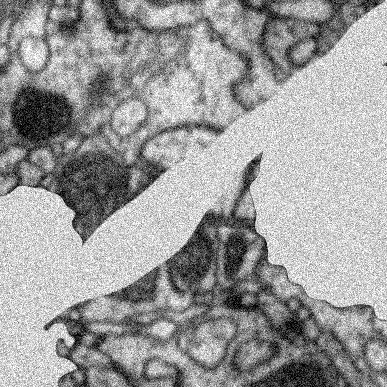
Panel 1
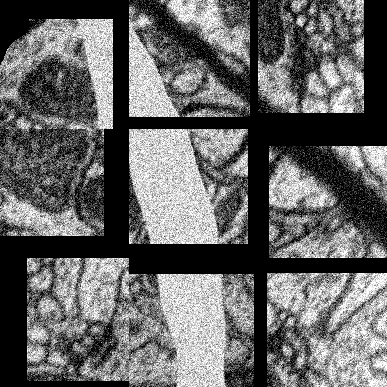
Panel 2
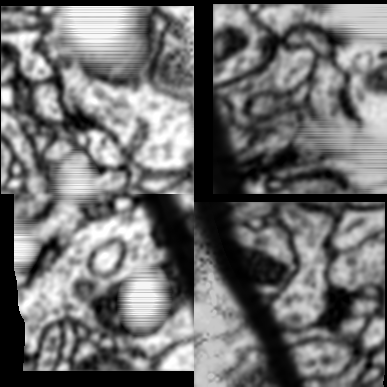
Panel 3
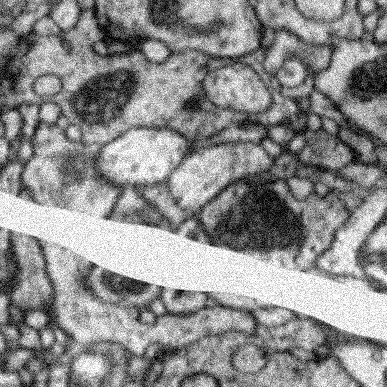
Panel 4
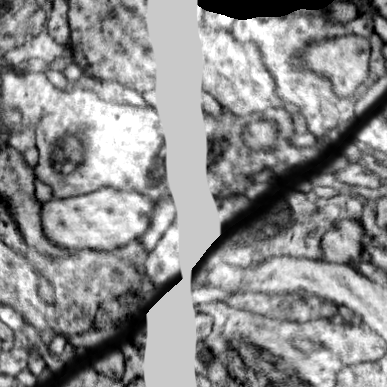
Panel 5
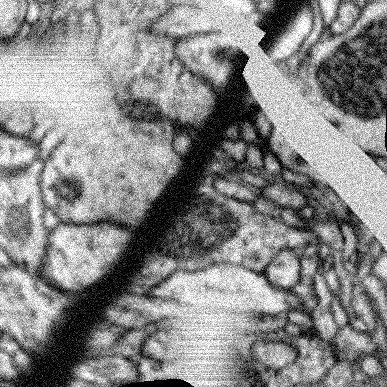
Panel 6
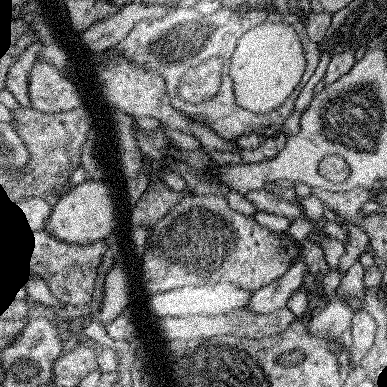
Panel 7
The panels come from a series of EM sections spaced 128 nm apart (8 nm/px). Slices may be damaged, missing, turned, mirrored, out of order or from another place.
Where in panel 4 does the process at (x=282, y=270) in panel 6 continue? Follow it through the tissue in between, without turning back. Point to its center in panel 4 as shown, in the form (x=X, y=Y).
(x=342, y=258)

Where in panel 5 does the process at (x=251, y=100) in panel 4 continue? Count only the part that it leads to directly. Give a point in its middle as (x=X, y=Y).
(x=261, y=135)

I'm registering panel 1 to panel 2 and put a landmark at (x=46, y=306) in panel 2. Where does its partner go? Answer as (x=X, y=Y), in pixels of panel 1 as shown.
(x=90, y=374)

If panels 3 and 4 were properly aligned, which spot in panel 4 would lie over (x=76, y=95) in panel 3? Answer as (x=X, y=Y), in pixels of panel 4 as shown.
(x=49, y=295)

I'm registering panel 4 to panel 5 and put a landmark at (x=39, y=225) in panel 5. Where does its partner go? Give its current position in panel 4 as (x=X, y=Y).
(x=64, y=185)

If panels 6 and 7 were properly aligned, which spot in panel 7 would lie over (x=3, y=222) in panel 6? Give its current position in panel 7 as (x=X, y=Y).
(x=47, y=176)

